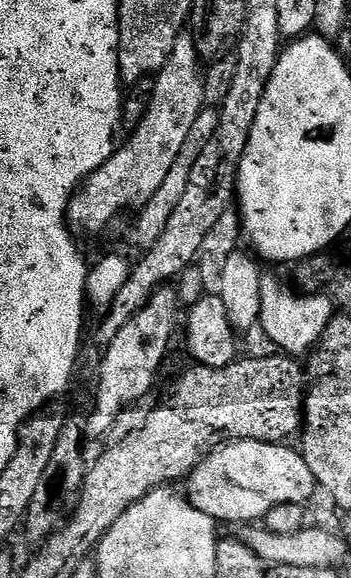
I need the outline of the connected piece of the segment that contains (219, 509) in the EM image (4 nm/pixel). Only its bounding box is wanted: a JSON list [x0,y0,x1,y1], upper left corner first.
[185,439,316,522]

